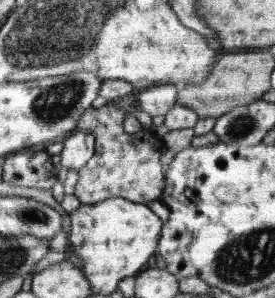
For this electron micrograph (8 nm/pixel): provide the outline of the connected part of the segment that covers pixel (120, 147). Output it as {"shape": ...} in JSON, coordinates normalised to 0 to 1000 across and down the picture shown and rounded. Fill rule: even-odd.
{"shape":[[[396,346],[364,362],[313,366],[291,393],[276,436],[320,436],[345,460],[345,513],[313,557],[291,564],[269,644],[298,688],[349,685],[393,664],[458,664],[535,688],[575,671],[596,638],[600,584],[582,547],[596,480],[585,460],[524,430],[484,450],[458,446],[447,433],[458,389],[473,389],[465,369]]]}

